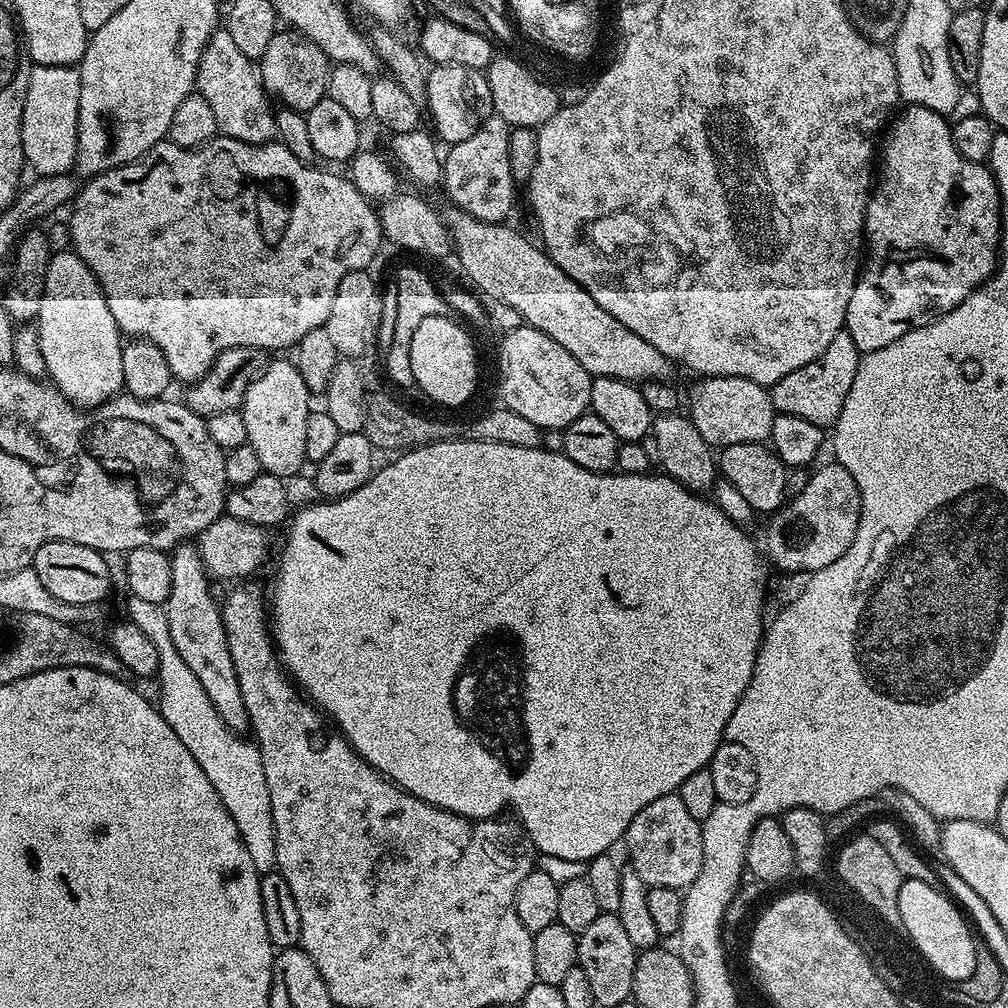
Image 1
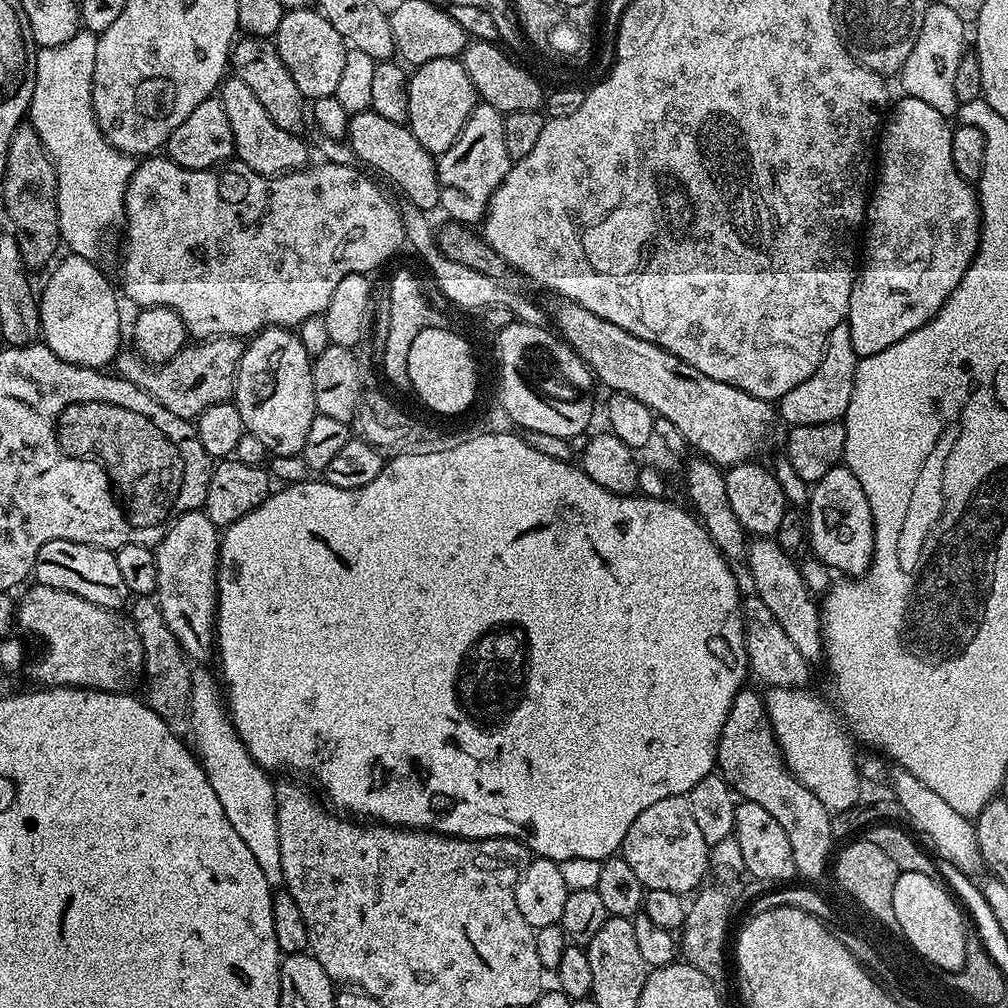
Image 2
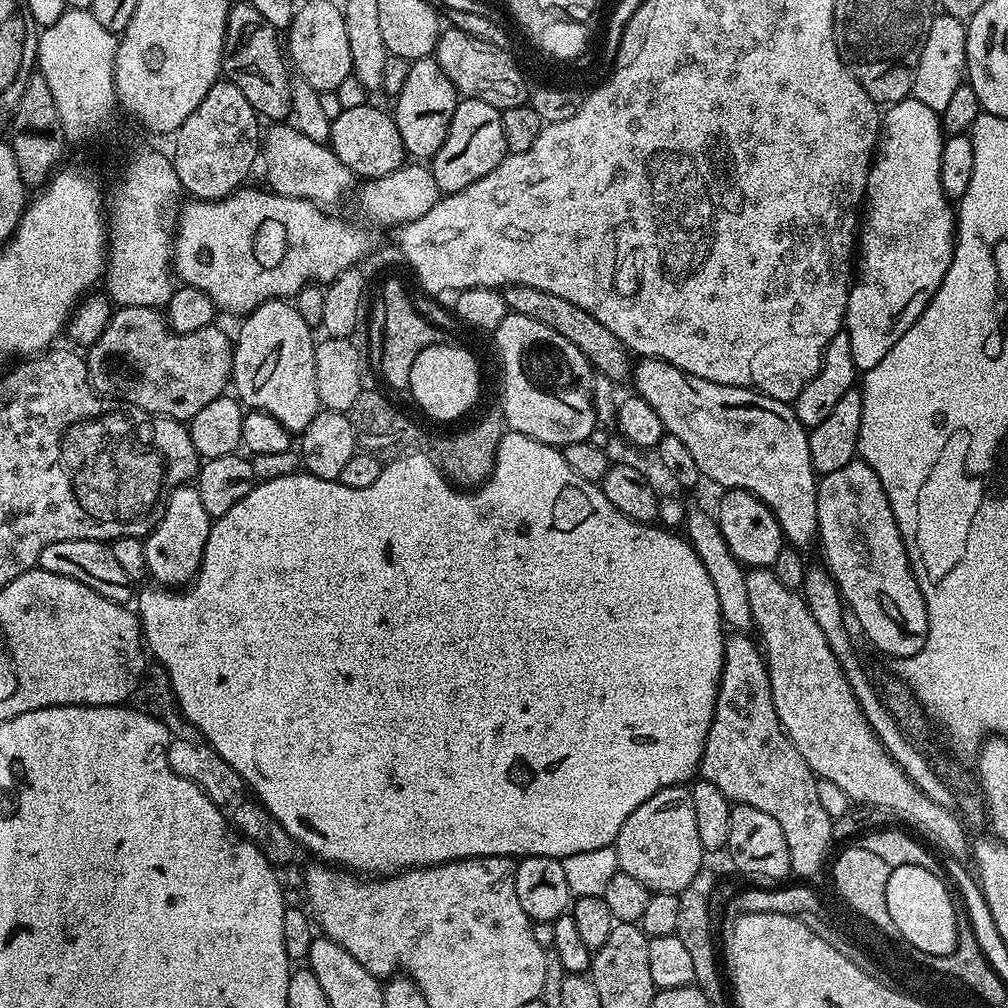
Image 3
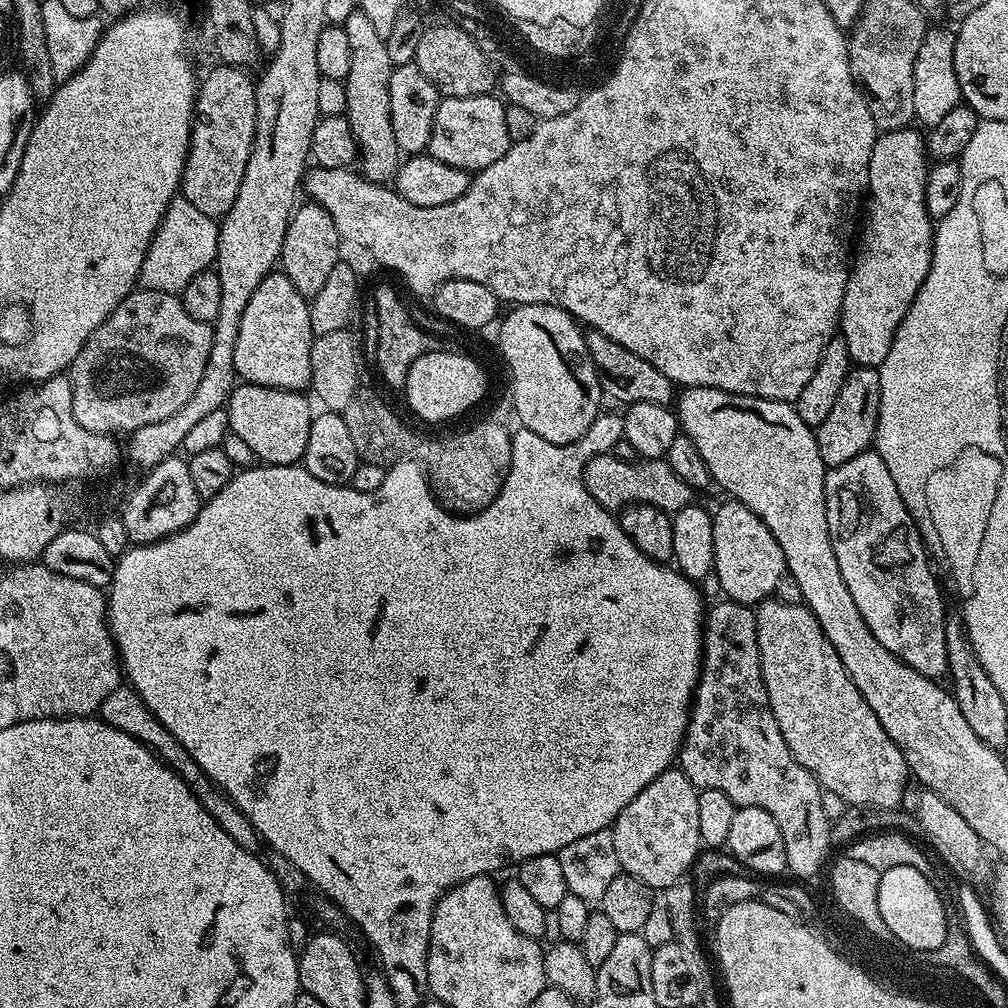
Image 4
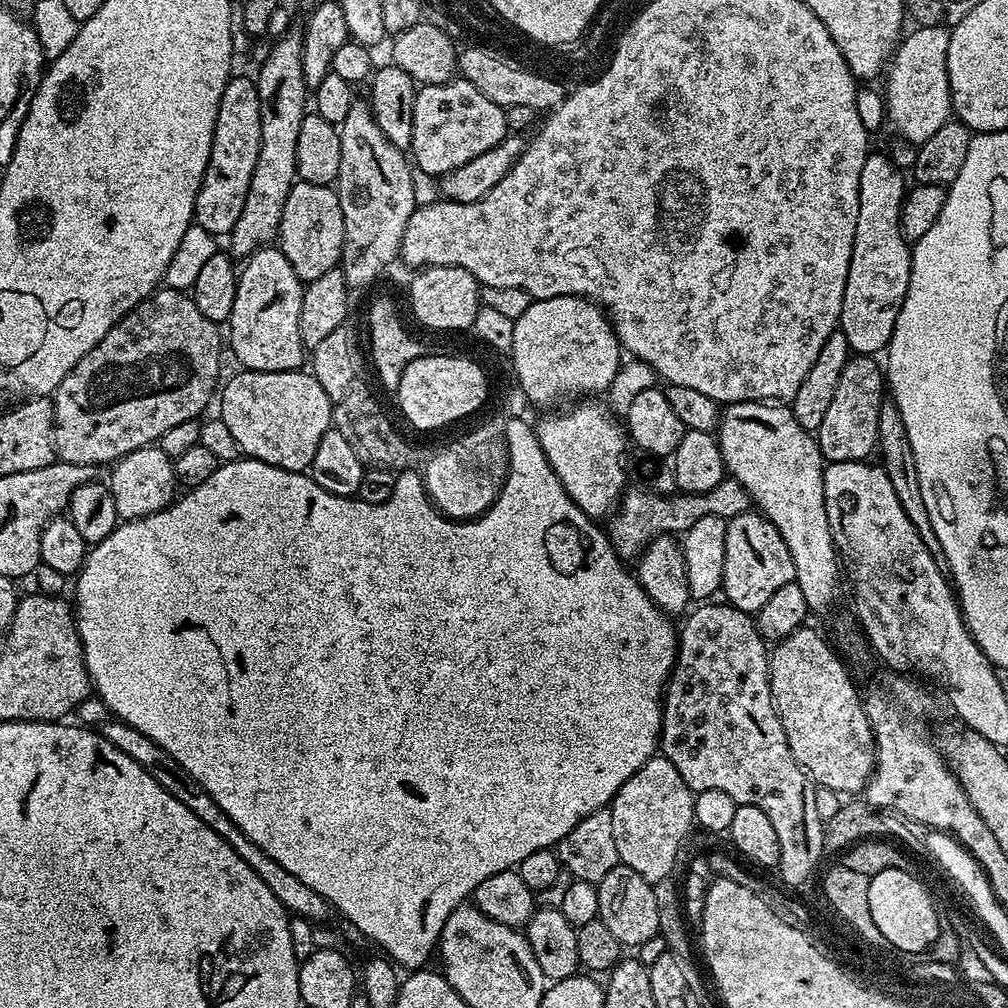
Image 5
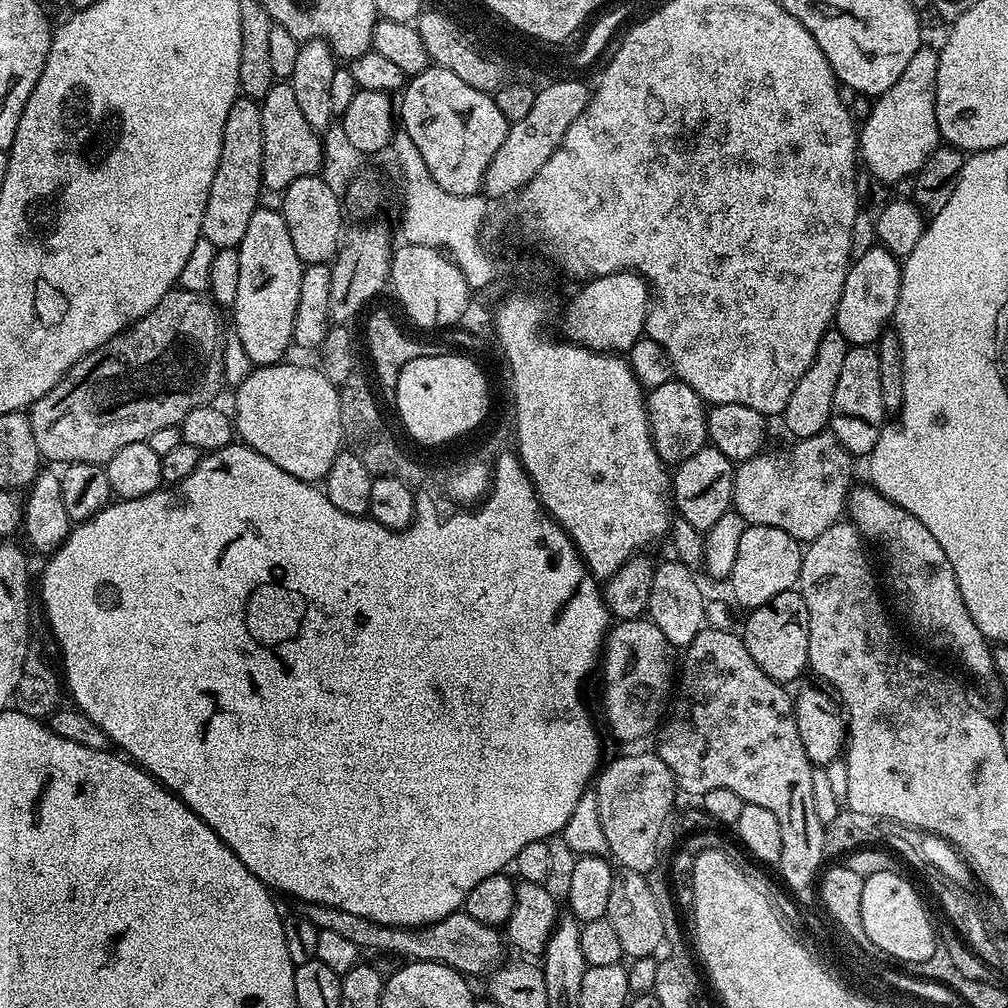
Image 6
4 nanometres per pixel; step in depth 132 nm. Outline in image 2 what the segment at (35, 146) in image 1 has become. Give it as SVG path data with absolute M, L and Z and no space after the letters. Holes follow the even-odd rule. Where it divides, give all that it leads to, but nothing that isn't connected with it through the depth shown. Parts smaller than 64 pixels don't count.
M77 30L70 42L62 46L42 48L36 54L34 94L28 107L27 119L42 138L42 146L50 158L58 178L58 230L63 247L69 253L92 261L99 261L108 244L108 231L124 220L124 195L137 161L116 149L108 141L94 114L92 87L94 86L94 54L98 54L97 33Z

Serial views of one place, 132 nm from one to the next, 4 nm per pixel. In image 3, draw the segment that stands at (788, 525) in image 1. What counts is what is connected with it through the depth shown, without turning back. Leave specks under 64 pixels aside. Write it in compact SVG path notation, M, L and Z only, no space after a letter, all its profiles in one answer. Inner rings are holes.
M862 459L850 461L842 470L834 470L830 474L820 476L816 486L818 502L818 544L824 547L824 560L828 572L836 581L843 597L847 611L856 615L862 631L868 640L880 652L891 658L903 658L918 654L928 637L928 615L926 602L922 598L922 590L908 564L908 555L902 534L898 530L898 522L894 518L894 510L890 510L890 502L886 498L886 490L882 490L882 482L878 482L878 474L870 470L870 466Z

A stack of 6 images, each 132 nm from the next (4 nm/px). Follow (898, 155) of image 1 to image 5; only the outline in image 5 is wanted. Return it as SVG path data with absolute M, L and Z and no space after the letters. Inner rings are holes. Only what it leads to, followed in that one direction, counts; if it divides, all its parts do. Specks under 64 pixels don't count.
M870 154L858 181L858 226L846 274L839 331L846 334L849 349L856 354L880 354L894 334L894 322L910 286L912 248L900 235L900 208L906 195L905 173L887 155Z

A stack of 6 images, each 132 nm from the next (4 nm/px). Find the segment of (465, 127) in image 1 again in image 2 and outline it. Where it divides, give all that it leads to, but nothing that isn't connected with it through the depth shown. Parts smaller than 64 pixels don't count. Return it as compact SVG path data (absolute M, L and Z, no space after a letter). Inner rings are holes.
M434 58L434 62L419 65L408 78L408 128L426 146L431 156L439 158L462 134L462 126L476 109L478 97L470 74L466 74L463 63L456 58Z

